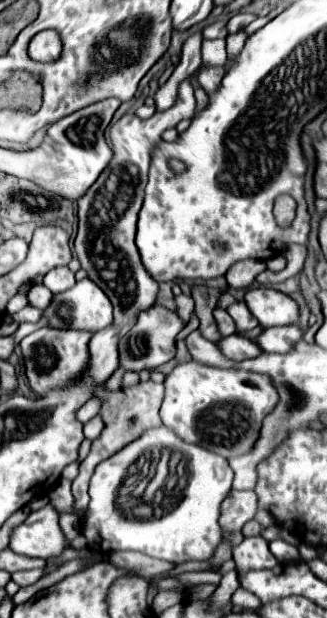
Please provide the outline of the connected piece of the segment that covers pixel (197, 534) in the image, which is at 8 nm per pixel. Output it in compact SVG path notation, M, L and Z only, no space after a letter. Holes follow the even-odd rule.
M162 427L162 433L158 433L158 429L148 429L148 433L142 433L138 441L132 441L96 467L90 479L90 505L82 535L88 539L88 547L104 555L130 549L174 563L208 561L222 539L222 529L218 529L218 513L222 501L232 489L232 479L234 471L224 457L182 441L172 429ZM152 449L182 453L184 461L174 461L174 471L178 471L176 483L164 485L164 497L160 503L140 505L136 497L126 495L120 489L128 477L130 465Z

